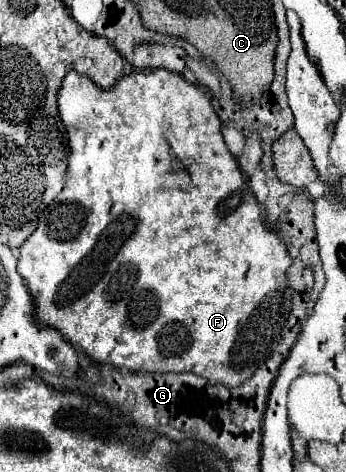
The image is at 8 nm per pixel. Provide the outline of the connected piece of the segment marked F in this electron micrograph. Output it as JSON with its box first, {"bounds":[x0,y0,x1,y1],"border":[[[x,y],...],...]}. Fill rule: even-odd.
{"bounds":[19,68,293,386],"border":[[[155,68],[151,72],[131,72],[123,76],[113,88],[103,90],[91,78],[77,74],[71,70],[63,86],[59,90],[59,114],[69,132],[69,180],[65,182],[63,192],[49,204],[49,212],[41,216],[39,228],[21,246],[19,258],[19,274],[25,278],[25,284],[35,300],[35,318],[43,326],[51,326],[73,344],[83,348],[99,364],[111,364],[117,368],[127,368],[129,372],[191,372],[207,378],[211,384],[223,386],[237,386],[237,380],[249,380],[255,370],[271,356],[273,348],[277,348],[283,340],[283,328],[289,320],[291,312],[291,288],[287,282],[287,270],[293,264],[285,240],[279,238],[275,230],[271,230],[265,222],[265,208],[257,202],[249,178],[241,170],[239,162],[233,158],[229,148],[223,142],[221,134],[221,120],[213,110],[213,94],[201,86],[185,80],[181,74],[169,72],[165,68]],[[177,128],[185,130],[181,136],[197,138],[193,144],[187,144],[187,160],[176,160],[187,172],[173,172],[171,170],[171,152],[167,152],[169,130]]]}

